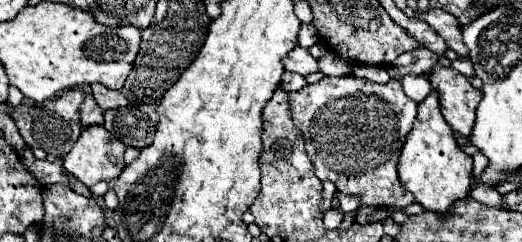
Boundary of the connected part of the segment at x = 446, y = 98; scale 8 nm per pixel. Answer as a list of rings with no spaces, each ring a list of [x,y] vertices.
[[[439,63],[429,71],[429,81],[439,93],[439,105],[445,121],[465,137],[465,153],[475,155],[477,147],[469,147],[469,127],[473,127],[475,109],[481,93],[471,87],[471,83],[453,67],[443,67]]]

